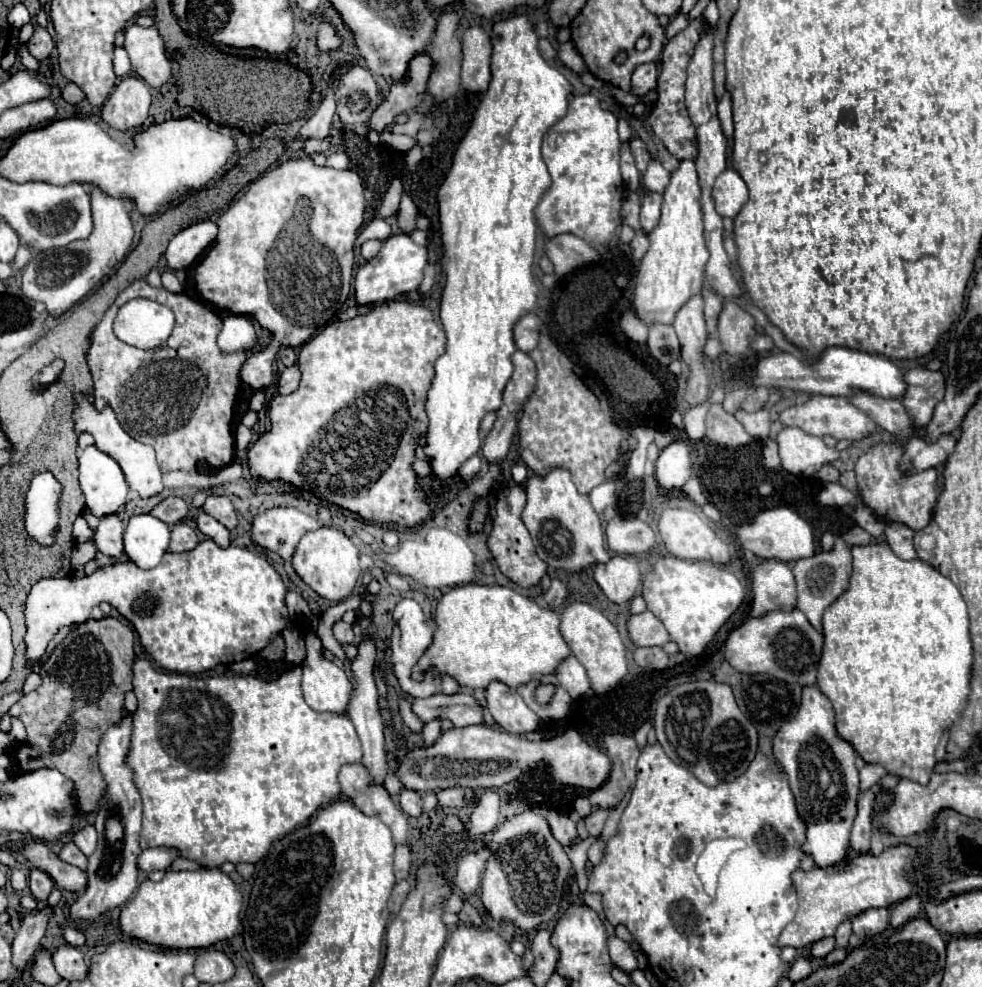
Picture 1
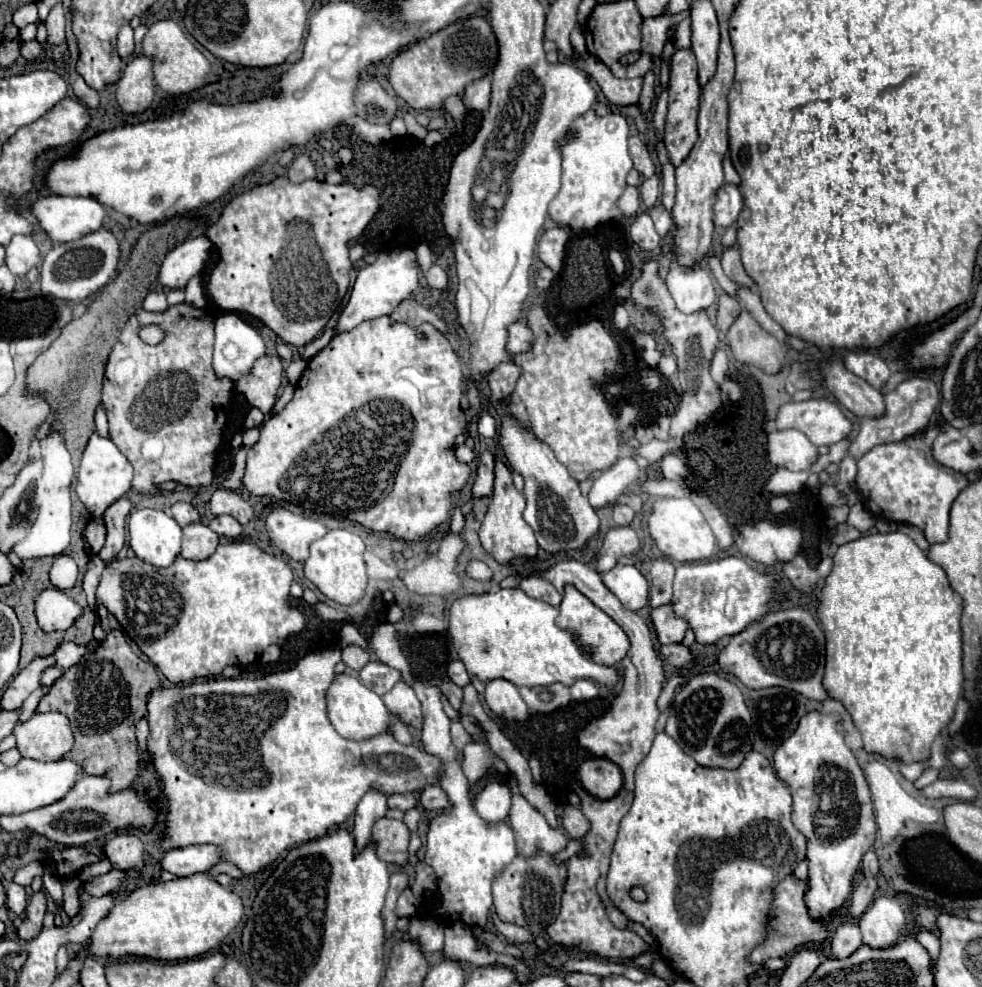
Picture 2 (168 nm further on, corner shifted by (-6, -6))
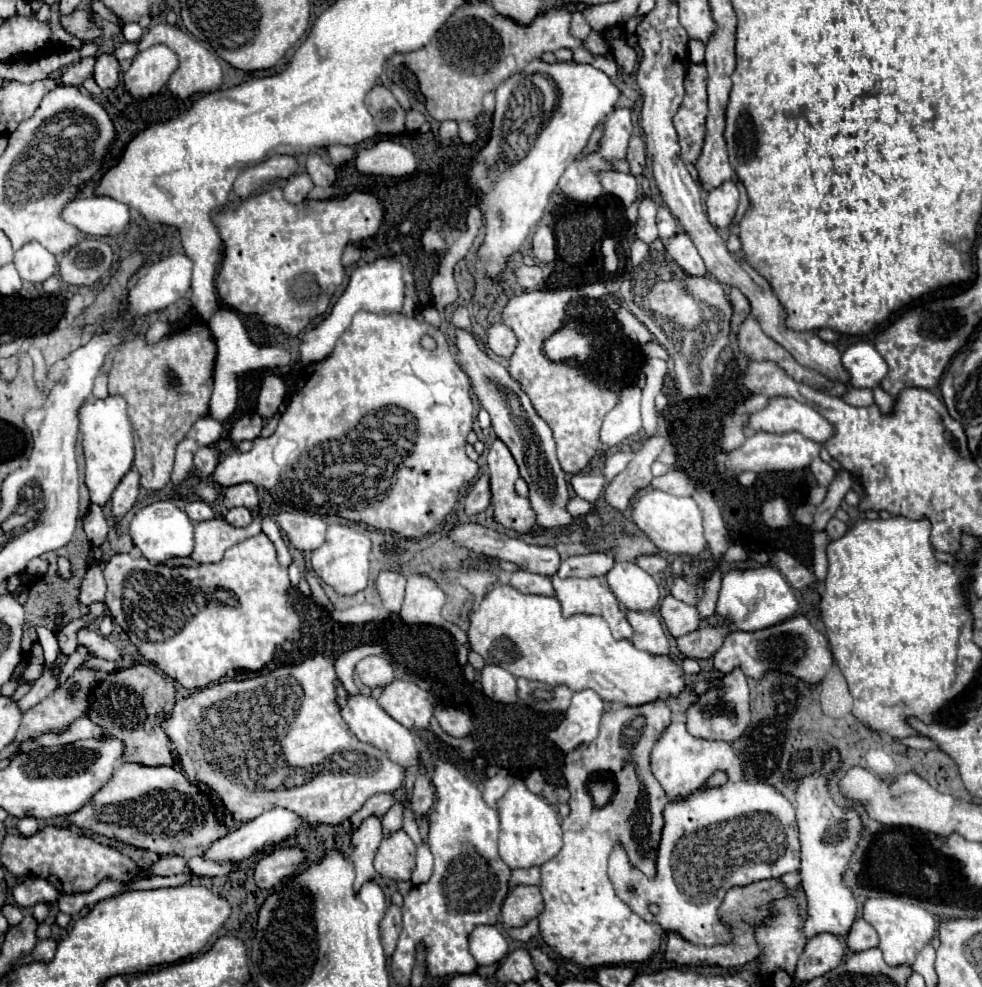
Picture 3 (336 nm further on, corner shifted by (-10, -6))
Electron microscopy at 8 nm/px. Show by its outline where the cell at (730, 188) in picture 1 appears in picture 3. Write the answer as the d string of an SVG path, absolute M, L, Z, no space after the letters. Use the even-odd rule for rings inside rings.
M732 180L708 192L706 210L708 210L710 222L716 228L722 228L722 230L728 228L736 216L736 208L738 208L738 188Z

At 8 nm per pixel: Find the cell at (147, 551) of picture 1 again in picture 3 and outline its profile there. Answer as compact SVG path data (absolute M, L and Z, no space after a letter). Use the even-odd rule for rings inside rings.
M160 500L160 502L152 502L136 512L136 516L130 522L130 536L144 558L148 558L150 562L166 562L172 558L190 556L192 546L194 546L194 542L192 542L194 524L174 502Z

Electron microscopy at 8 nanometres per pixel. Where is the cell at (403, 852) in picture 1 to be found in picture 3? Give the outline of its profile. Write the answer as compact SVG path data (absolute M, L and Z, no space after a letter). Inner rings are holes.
M390 904L382 922L380 922L380 936L382 936L382 946L384 946L386 956L392 956L396 942L398 942L398 936L400 936L400 930L402 930L400 906Z

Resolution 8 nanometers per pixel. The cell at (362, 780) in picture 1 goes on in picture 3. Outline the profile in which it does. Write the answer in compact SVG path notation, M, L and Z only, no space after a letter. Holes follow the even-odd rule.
M396 830L382 840L374 858L374 868L384 878L410 880L410 874L416 864L414 858L416 858L414 842L404 830Z

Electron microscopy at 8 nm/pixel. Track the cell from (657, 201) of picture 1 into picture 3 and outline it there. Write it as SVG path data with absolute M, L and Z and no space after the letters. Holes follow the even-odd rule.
M666 206L658 208L658 232L660 232L660 238L664 238L664 240L676 236L676 232L678 232L678 222Z

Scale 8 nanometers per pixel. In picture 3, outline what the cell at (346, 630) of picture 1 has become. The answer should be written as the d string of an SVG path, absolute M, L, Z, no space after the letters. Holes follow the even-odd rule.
M366 656L356 664L356 672L360 676L360 680L370 686L386 686L394 680L394 670L392 664L386 656Z

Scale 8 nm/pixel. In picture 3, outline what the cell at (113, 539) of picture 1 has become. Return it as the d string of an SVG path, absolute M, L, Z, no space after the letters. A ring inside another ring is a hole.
M130 470L122 482L118 484L118 488L112 494L112 518L116 528L120 526L120 520L124 518L124 514L128 510L132 510L136 498L138 498L138 490L140 490L140 476L136 470Z

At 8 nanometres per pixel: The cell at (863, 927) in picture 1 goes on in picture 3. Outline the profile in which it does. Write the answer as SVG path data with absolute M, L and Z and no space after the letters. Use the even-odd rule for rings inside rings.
M894 896L888 898L868 898L864 904L864 920L868 924L874 926L874 930L878 932L880 944L878 948L884 954L884 960L892 966L900 966L900 964L912 964L916 960L916 954L934 938L936 934L936 918L932 912L896 900Z

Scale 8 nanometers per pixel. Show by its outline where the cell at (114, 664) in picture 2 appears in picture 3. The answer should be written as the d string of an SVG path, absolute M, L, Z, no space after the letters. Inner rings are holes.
M134 664L110 674L104 674L90 692L88 718L104 728L100 740L118 738L124 744L124 762L148 764L148 766L172 766L174 756L170 742L160 728L160 722L174 708L174 684L170 678L156 674L150 664Z

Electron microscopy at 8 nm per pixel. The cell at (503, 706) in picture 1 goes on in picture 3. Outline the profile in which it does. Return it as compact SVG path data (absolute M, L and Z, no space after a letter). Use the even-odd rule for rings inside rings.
M484 666L480 672L482 690L488 698L502 704L514 704L518 700L516 678L500 666Z

